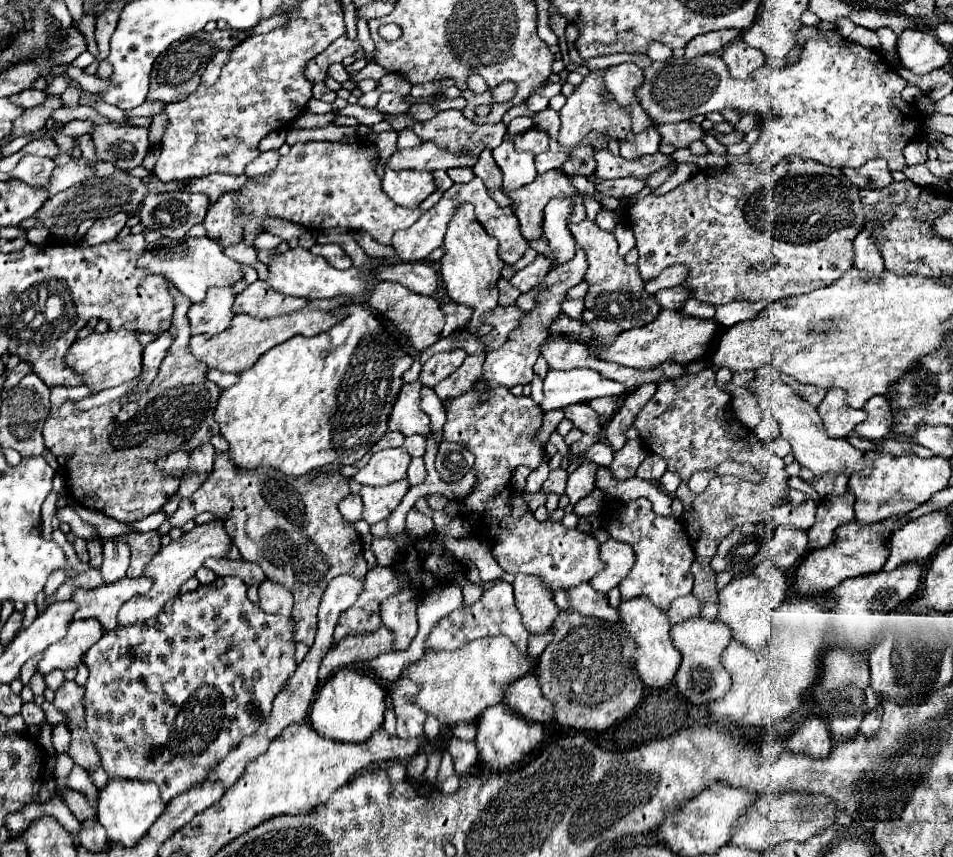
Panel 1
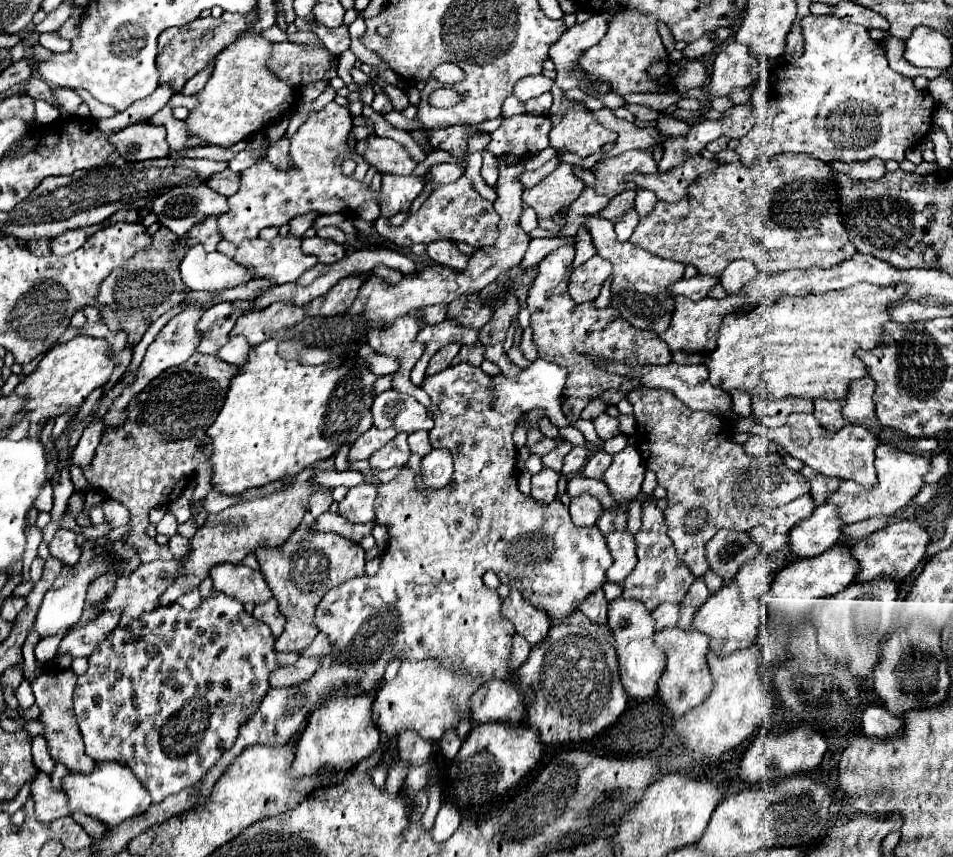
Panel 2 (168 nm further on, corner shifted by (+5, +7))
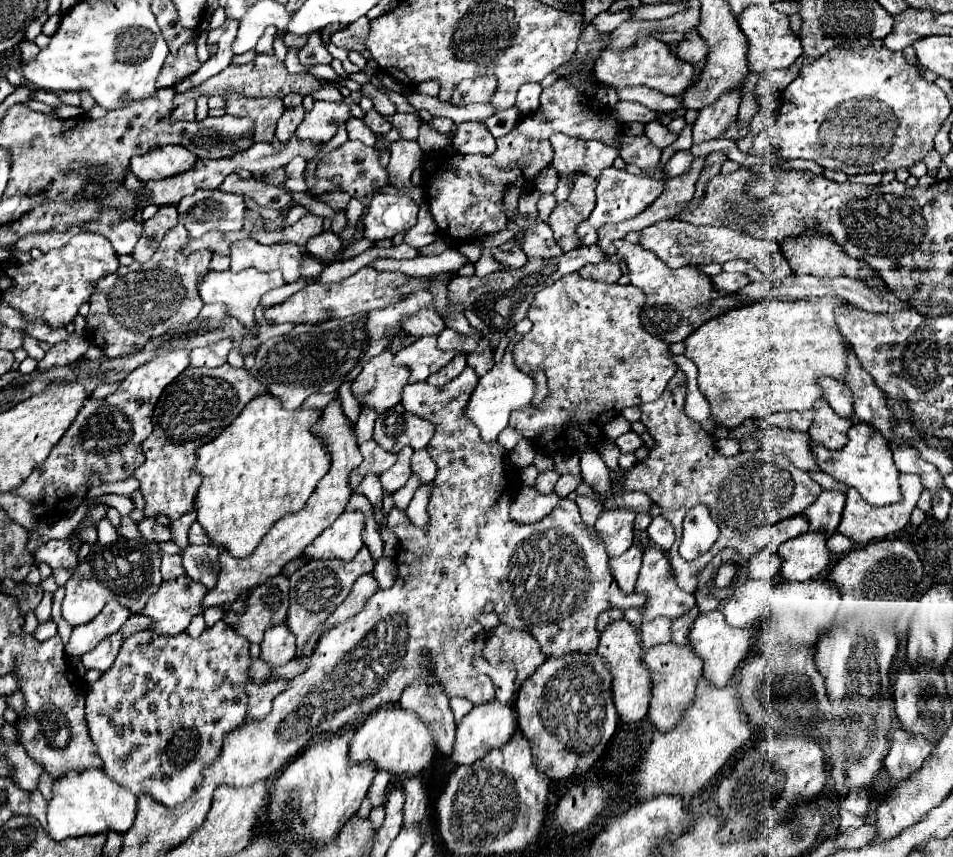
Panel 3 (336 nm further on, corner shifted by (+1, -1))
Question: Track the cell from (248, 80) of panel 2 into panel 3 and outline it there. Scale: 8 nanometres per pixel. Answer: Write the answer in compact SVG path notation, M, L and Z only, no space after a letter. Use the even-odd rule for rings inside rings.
M228 94L226 112L232 116L248 116L254 120L254 140L272 142L276 122L284 114L284 104L278 98L244 98L238 94Z

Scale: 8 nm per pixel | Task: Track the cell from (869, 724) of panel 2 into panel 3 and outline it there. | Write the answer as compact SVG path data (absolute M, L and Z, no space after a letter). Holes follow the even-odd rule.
M896 730L890 752L884 760L884 770L894 782L902 782L922 766L932 750L934 744L928 742L922 734L912 736L906 730Z

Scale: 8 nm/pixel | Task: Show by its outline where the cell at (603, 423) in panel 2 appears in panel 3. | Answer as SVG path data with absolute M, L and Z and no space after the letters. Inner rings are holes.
M632 430L626 432L626 434L622 434L620 438L616 438L616 446L620 448L622 454L626 454L626 452L636 452L642 444L644 444L642 438L640 438L636 432L632 432Z

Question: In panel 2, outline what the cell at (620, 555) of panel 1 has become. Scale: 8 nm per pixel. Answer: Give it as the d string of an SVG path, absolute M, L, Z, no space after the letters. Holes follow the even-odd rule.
M612 532L606 536L614 564L606 572L608 582L622 582L636 566L636 544L632 532Z

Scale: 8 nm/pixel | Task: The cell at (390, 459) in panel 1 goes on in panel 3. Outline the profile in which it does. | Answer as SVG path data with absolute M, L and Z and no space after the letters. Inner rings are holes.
M406 446L406 448L402 448L400 452L398 452L398 460L396 460L396 464L388 470L388 472L384 472L382 476L380 476L380 482L382 482L382 488L384 488L384 492L386 494L394 494L396 490L400 490L404 484L406 484L406 480L410 478L410 458L412 458L412 448L410 446Z

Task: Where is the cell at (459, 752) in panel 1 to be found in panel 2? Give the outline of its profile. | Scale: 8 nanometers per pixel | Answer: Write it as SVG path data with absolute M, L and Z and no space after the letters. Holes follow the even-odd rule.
M448 730L444 738L440 740L440 750L448 760L454 760L458 754L458 748L462 748L462 740L456 736L456 730Z

